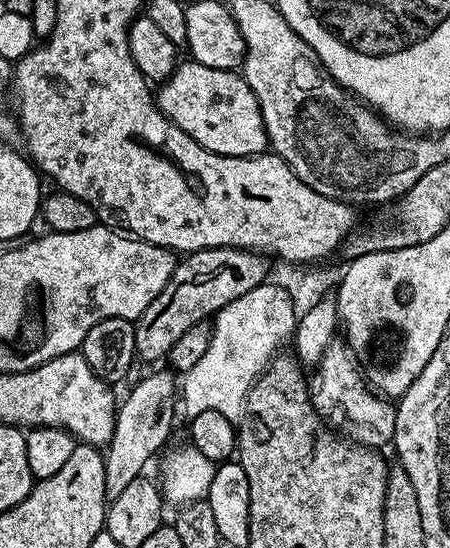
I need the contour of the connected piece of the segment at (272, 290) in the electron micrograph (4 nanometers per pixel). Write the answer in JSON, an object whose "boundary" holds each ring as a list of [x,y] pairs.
{"boundary":[[[266,283],[253,287],[241,299],[233,299],[224,309],[219,310],[213,318],[211,325],[211,338],[209,345],[205,347],[205,353],[193,367],[182,378],[181,381],[181,409],[187,412],[188,418],[196,417],[201,411],[221,411],[225,419],[238,422],[239,416],[243,414],[243,404],[247,402],[247,392],[253,387],[253,383],[263,374],[263,370],[271,363],[272,357],[276,356],[279,344],[294,334],[296,326],[296,315],[294,303],[290,301],[289,295],[281,287],[268,285]]]}

